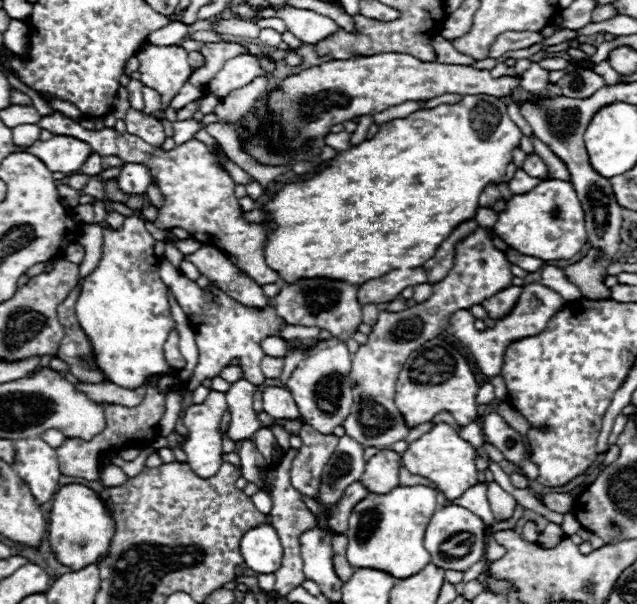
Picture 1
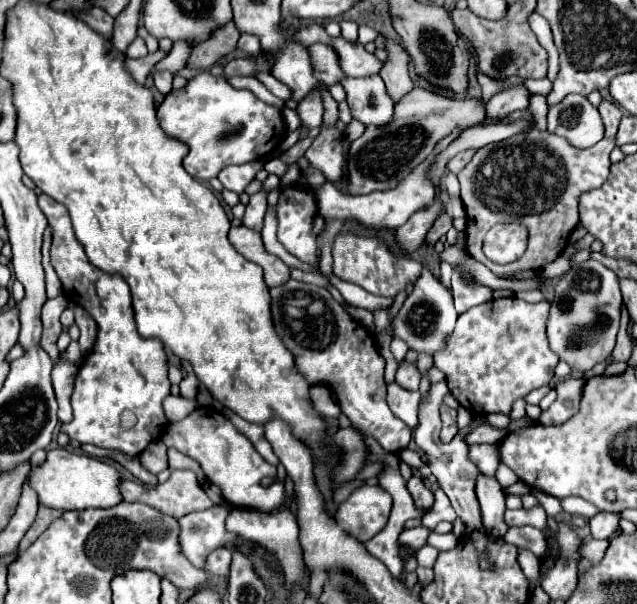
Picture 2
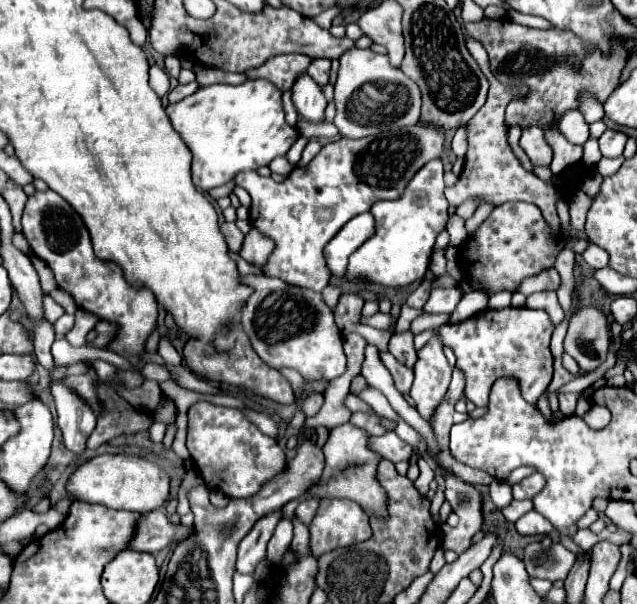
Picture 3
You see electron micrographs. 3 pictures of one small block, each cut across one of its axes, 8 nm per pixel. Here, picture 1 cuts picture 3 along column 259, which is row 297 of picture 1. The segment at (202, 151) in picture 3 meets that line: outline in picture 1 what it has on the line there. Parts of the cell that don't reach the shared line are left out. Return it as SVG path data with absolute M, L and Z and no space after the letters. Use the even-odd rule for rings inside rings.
M134 210L134 216L126 216L124 224L118 230L102 228L102 232L104 232L102 258L98 268L94 268L82 284L76 316L82 330L86 332L86 336L94 346L94 356L98 366L104 370L110 382L132 390L132 388L140 388L150 376L168 370L162 346L168 340L168 334L176 328L176 322L170 312L168 288L158 276L158 258L154 254L156 240L146 230L144 220L140 218L140 210Z

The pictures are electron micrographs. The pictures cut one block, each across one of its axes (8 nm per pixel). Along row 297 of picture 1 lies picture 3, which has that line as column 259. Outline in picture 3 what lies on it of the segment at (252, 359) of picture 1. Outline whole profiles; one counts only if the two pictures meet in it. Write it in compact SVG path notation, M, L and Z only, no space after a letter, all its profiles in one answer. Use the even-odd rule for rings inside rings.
M416 124L408 128L394 128L388 132L382 132L378 136L366 136L366 138L340 138L332 144L326 144L322 152L304 168L294 168L290 176L284 182L274 182L272 178L260 176L256 170L238 172L234 176L234 184L242 186L252 196L250 206L250 222L263 234L274 238L276 248L274 254L270 254L270 262L264 264L266 276L284 278L288 284L296 286L308 286L312 290L322 290L330 282L330 268L324 258L324 246L336 236L336 232L354 216L368 212L378 200L392 200L400 198L412 176L424 166L424 162L430 162L434 158L440 158L444 152L446 132L436 126L428 124Z

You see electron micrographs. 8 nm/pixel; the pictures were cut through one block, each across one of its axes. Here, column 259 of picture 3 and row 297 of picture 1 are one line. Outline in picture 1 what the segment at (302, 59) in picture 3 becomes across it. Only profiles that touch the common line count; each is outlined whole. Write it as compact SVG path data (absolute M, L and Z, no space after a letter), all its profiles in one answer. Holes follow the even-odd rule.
M78 284L68 298L58 306L58 318L66 330L66 338L62 338L62 346L58 348L58 358L64 360L70 366L70 372L86 384L102 384L108 378L104 376L104 372L98 368L96 360L94 360L94 350L92 344L88 340L88 336L84 334L84 330L80 328L78 320L76 320L76 300L80 296L80 286Z

